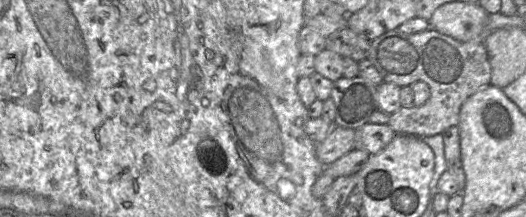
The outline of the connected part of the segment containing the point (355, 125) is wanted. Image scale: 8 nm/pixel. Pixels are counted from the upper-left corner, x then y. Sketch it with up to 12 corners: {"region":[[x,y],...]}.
{"region":[[334,81],[334,126],[356,130],[378,109],[377,86]]}

